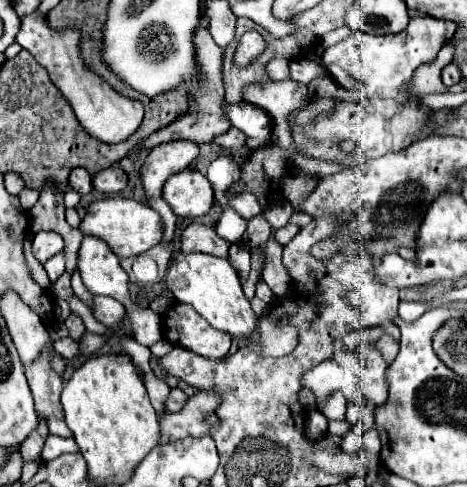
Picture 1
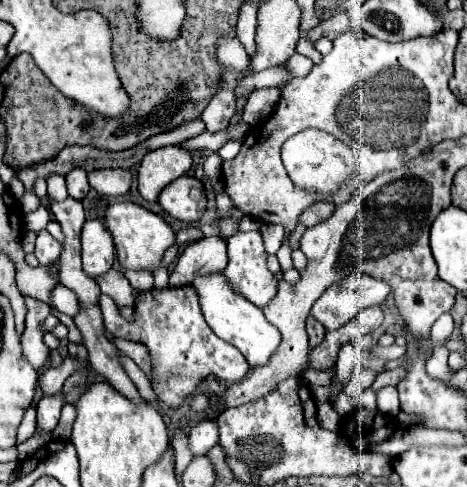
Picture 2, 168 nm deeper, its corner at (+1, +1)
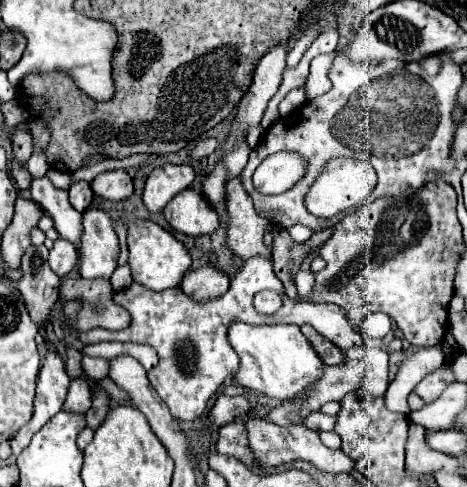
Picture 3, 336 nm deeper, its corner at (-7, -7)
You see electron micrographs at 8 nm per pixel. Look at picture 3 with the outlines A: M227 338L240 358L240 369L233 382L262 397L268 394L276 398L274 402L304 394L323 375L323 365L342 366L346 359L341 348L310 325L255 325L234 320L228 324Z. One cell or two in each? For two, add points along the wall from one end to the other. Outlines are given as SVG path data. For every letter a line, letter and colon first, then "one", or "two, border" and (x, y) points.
A: two, border (301, 327), (301, 333), (323, 364)

